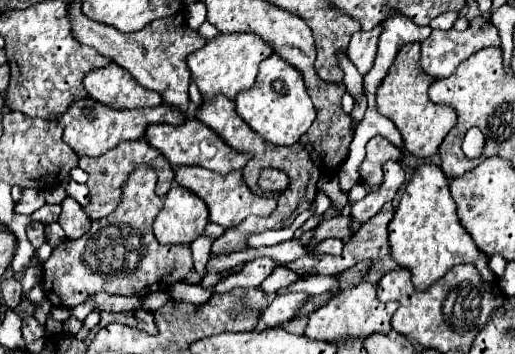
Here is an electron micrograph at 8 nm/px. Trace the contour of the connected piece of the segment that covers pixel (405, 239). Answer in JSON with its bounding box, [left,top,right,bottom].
[388,165,496,291]

